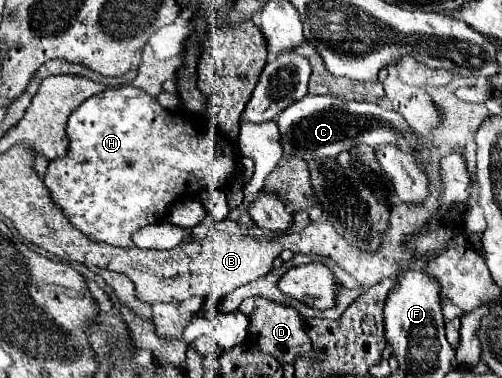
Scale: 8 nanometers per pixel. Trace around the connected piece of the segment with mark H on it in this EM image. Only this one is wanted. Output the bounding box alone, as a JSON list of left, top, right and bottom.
[45,87,237,247]

